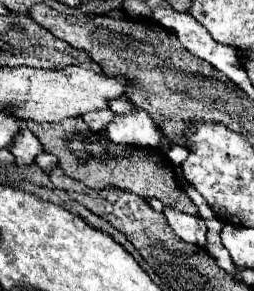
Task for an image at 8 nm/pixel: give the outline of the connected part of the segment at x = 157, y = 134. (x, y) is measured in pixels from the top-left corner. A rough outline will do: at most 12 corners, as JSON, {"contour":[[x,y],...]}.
{"contour":[[120,114],[106,126],[114,142],[158,148],[162,132],[152,118]]}

